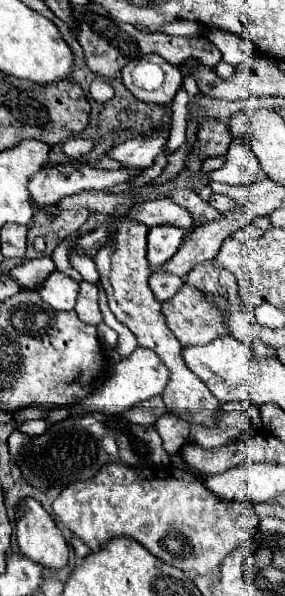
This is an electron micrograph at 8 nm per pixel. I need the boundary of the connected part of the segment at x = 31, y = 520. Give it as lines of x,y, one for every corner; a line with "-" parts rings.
24,498
16,508
16,540
18,540
20,552
44,568
60,570
68,564
68,546
62,532
54,524
52,516
40,506
40,502
32,498

